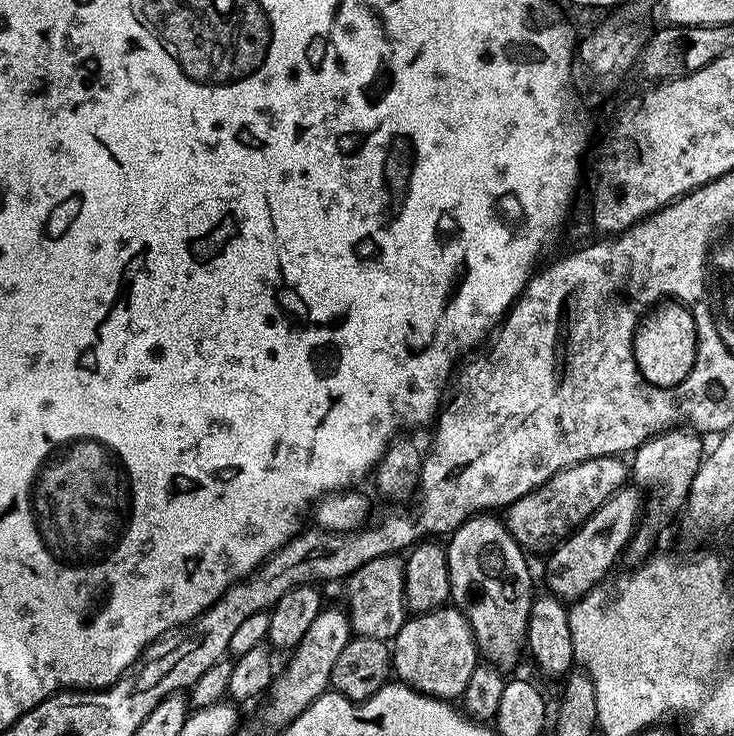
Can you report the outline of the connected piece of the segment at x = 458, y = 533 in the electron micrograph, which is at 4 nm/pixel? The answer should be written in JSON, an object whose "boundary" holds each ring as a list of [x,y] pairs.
{"boundary":[[[477,513],[475,516],[471,516],[467,519],[462,526],[455,529],[453,533],[449,535],[445,552],[447,554],[447,570],[450,574],[451,584],[451,601],[453,605],[465,613],[468,619],[468,624],[471,626],[472,636],[476,640],[477,651],[479,655],[487,662],[495,664],[496,667],[502,670],[509,670],[518,660],[520,652],[523,653],[524,645],[527,639],[529,614],[532,609],[532,602],[535,599],[536,592],[532,590],[532,572],[530,566],[525,558],[525,549],[521,547],[519,543],[509,534],[507,525],[500,519],[495,517],[497,515],[491,513]]]}

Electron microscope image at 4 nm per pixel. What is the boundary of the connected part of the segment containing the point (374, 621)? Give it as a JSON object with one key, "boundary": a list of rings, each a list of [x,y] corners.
{"boundary":[[[399,555],[379,556],[366,562],[351,576],[348,584],[348,623],[358,636],[378,638],[385,642],[396,639],[398,630],[402,630],[406,619],[404,602],[404,560]]]}

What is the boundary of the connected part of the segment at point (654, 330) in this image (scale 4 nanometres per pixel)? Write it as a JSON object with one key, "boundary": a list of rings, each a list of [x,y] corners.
{"boundary":[[[668,300],[657,305],[645,319],[639,321],[633,340],[633,353],[639,372],[648,382],[662,388],[676,387],[692,370],[695,360],[697,336],[695,320],[691,311],[679,301]]]}

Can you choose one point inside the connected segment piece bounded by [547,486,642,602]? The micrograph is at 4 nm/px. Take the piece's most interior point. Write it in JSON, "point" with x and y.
{"point":[591,550]}

